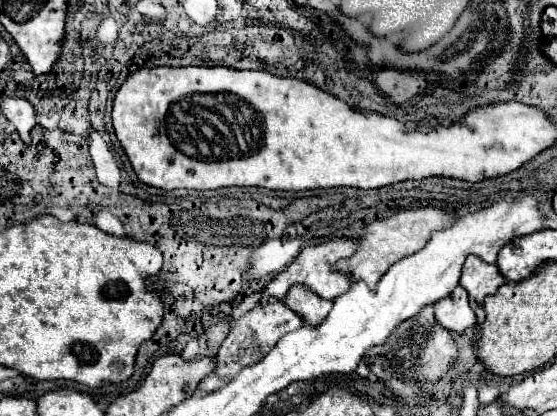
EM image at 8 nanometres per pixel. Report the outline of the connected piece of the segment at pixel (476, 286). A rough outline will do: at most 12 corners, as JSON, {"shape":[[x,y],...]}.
{"shape":[[469,255],[459,285],[469,293],[477,323],[485,321],[483,299],[505,277],[497,265]]}

